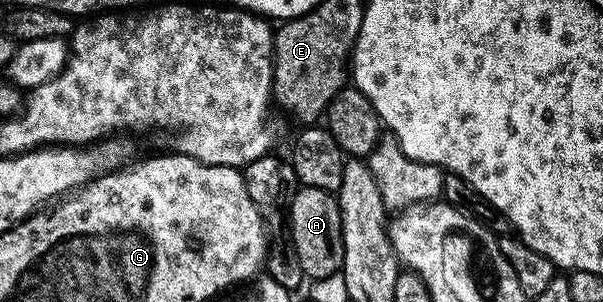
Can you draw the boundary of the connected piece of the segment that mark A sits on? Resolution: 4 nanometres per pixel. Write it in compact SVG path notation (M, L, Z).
M307 185L297 189L290 200L288 232L290 241L296 247L300 267L306 272L307 278L318 281L341 270L344 259L344 239L340 223L340 207L335 194L324 191L320 187Z

